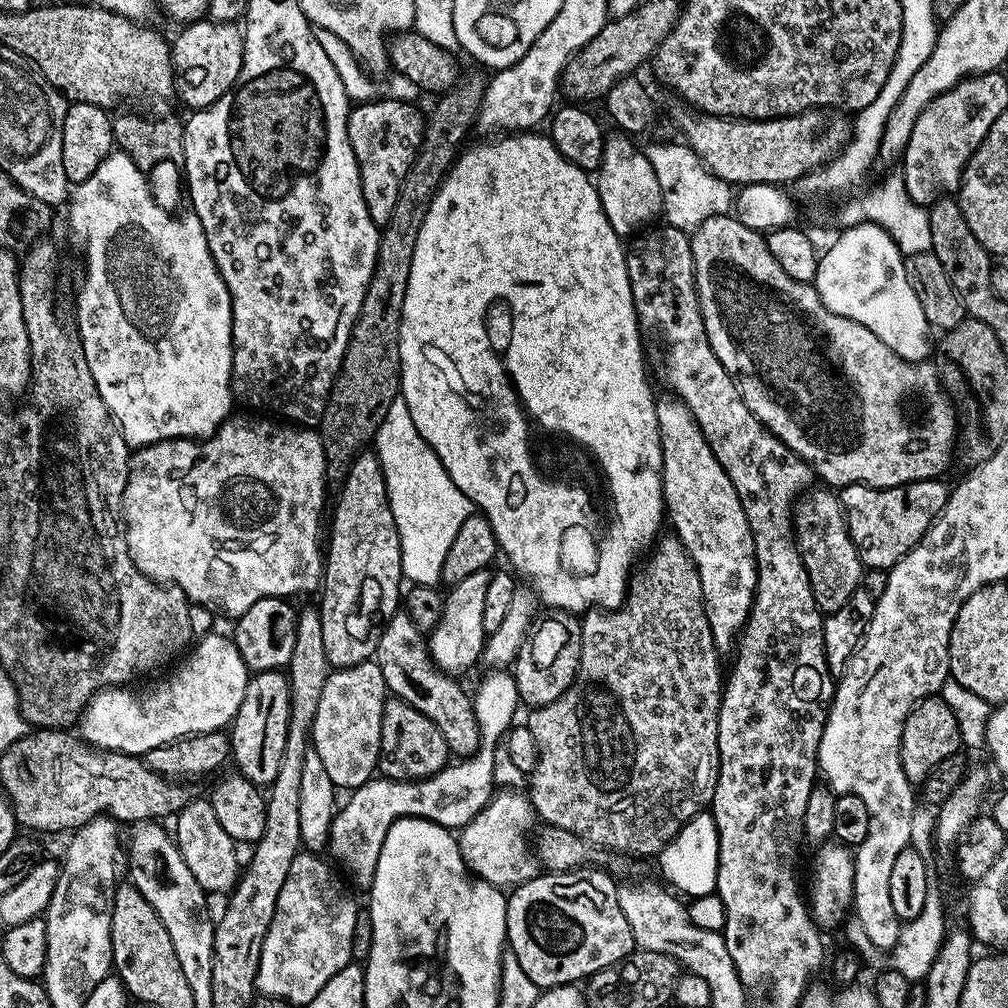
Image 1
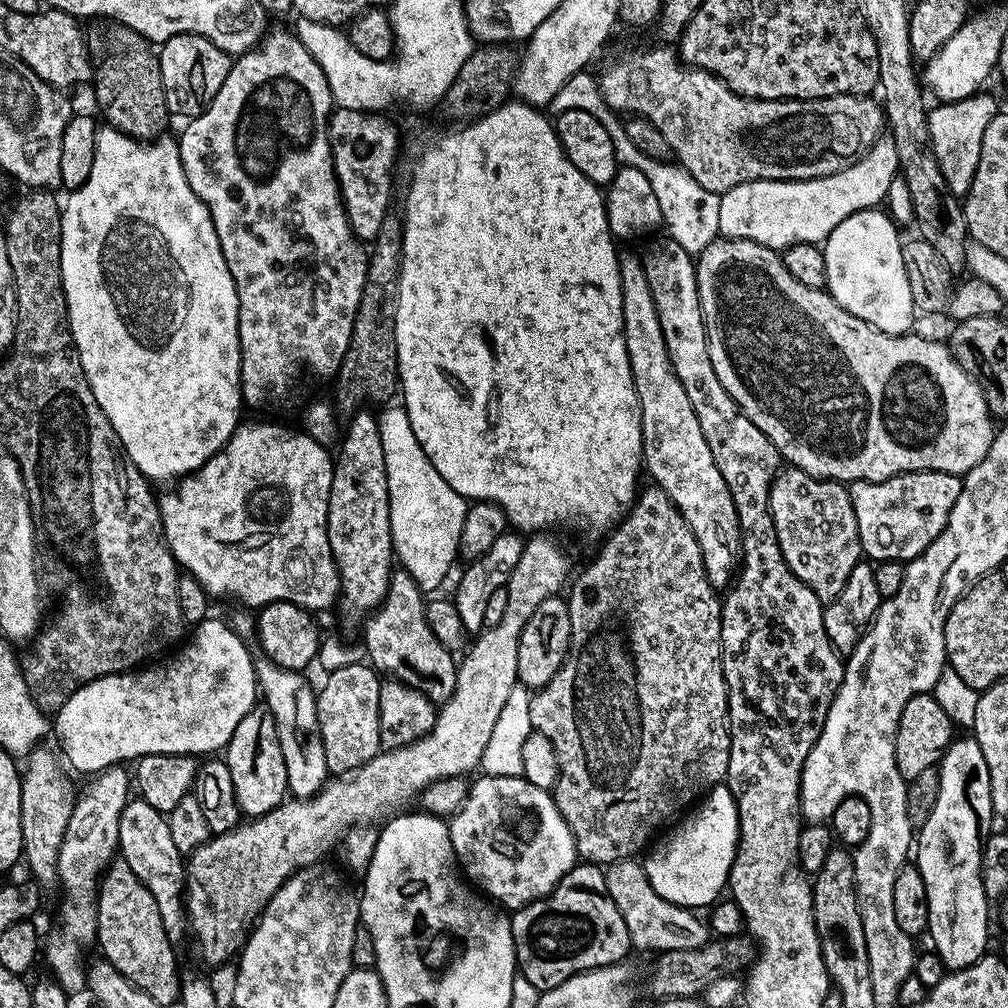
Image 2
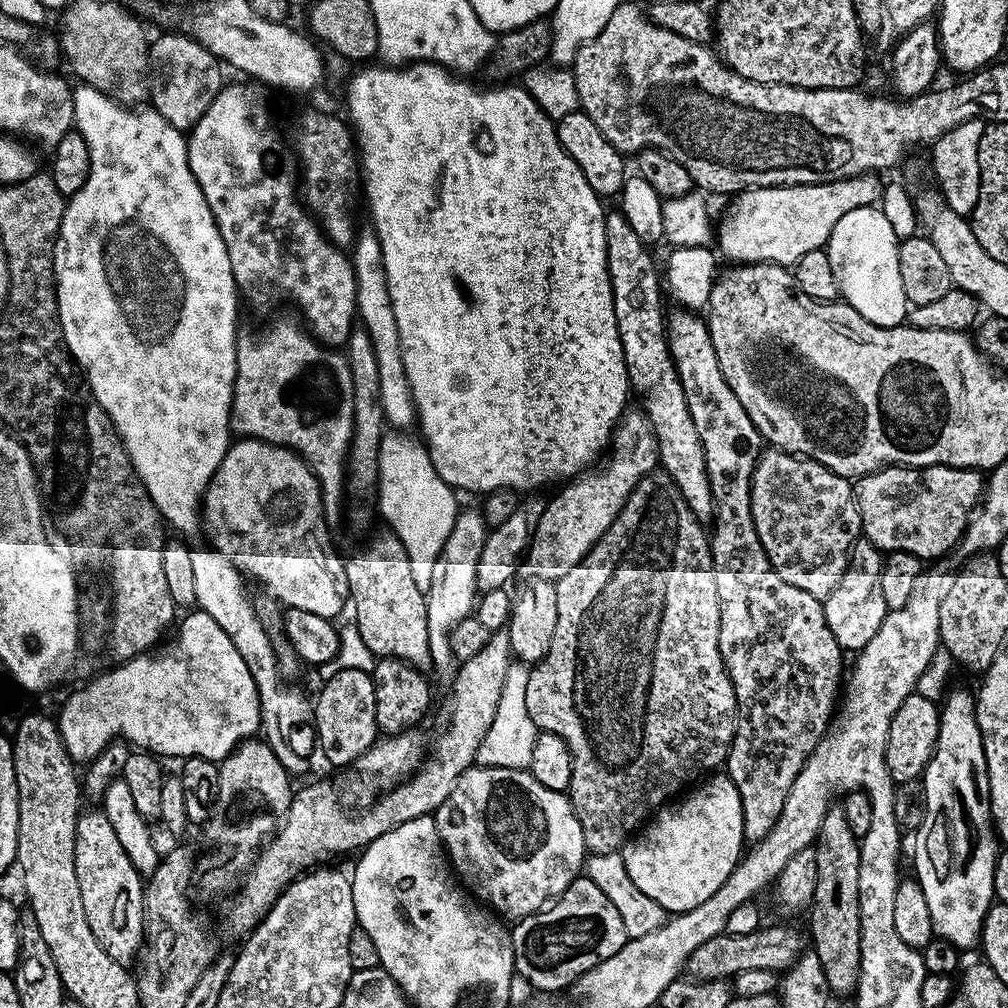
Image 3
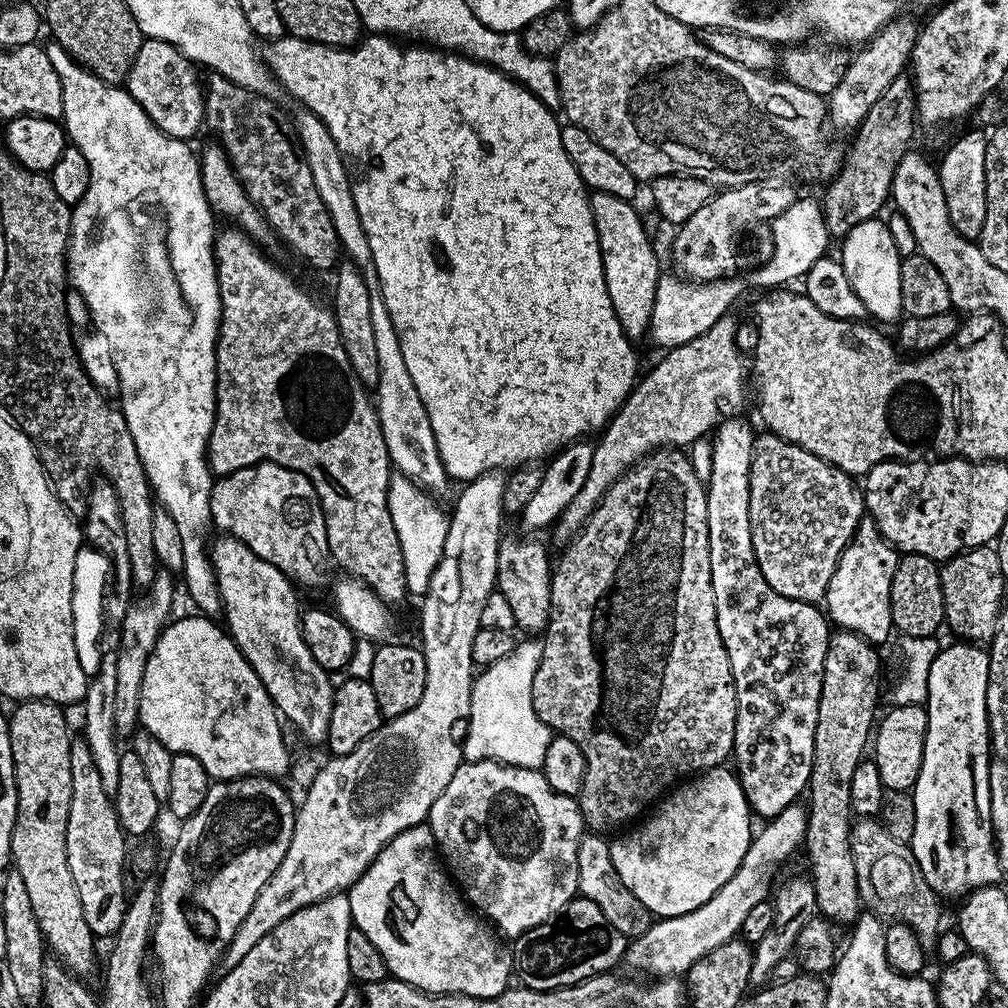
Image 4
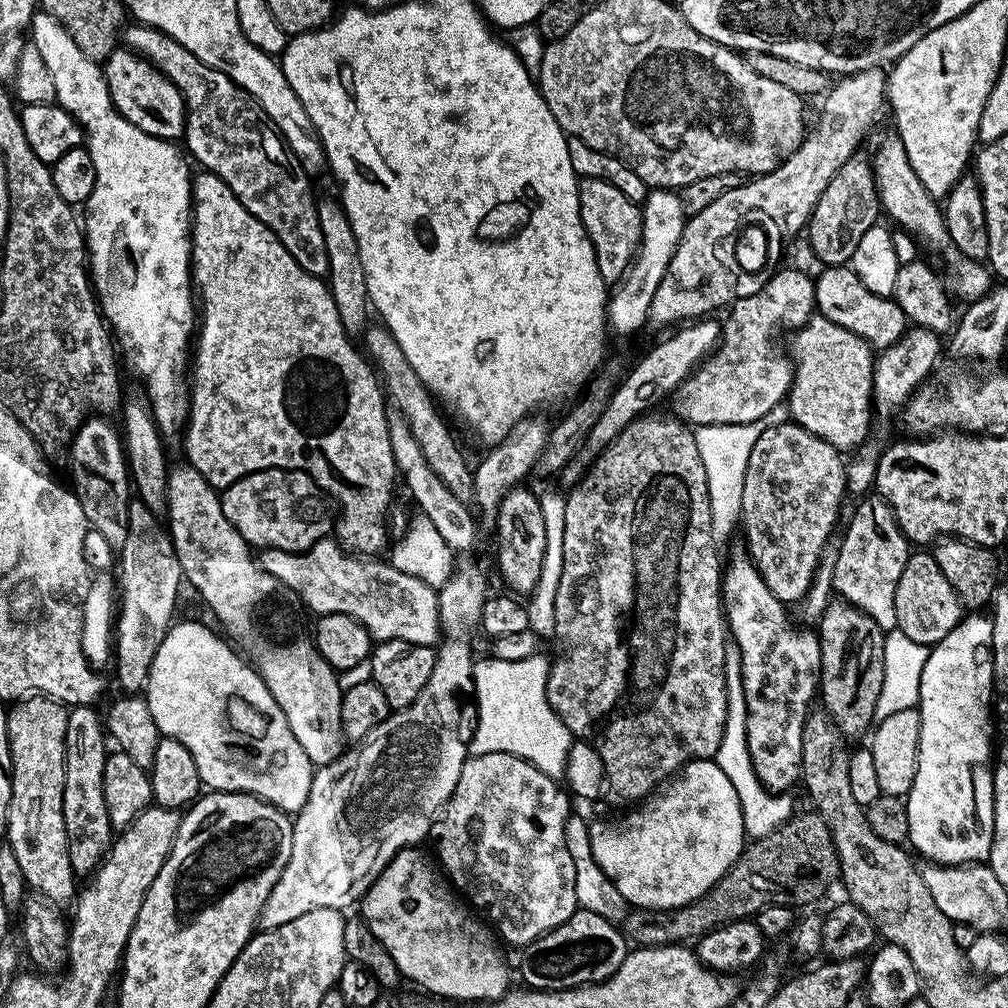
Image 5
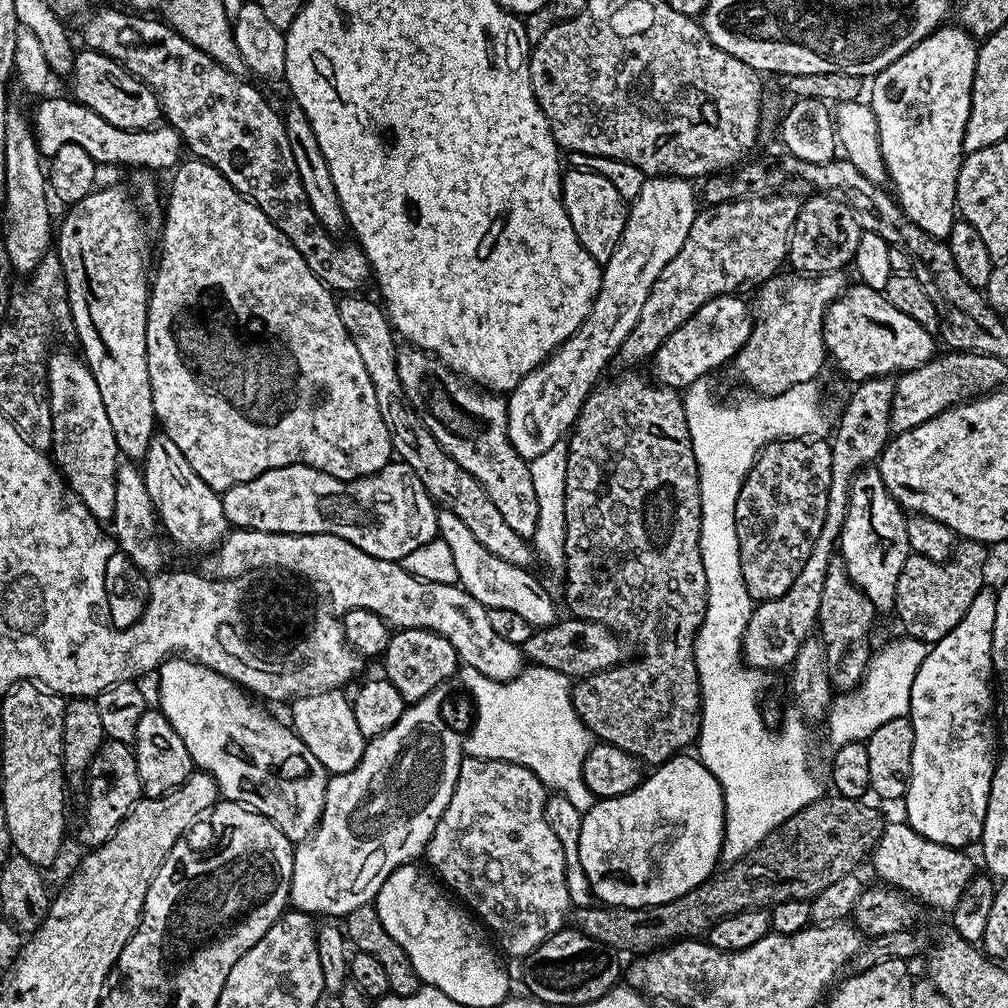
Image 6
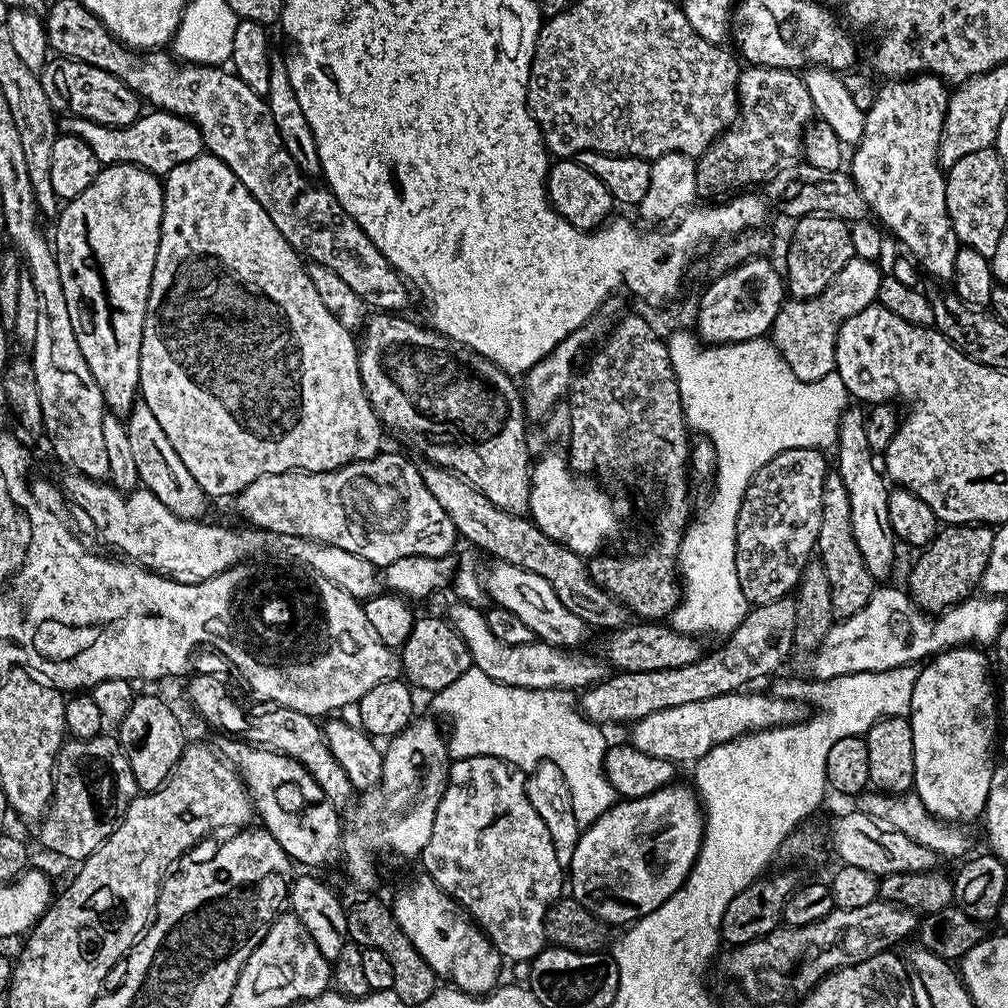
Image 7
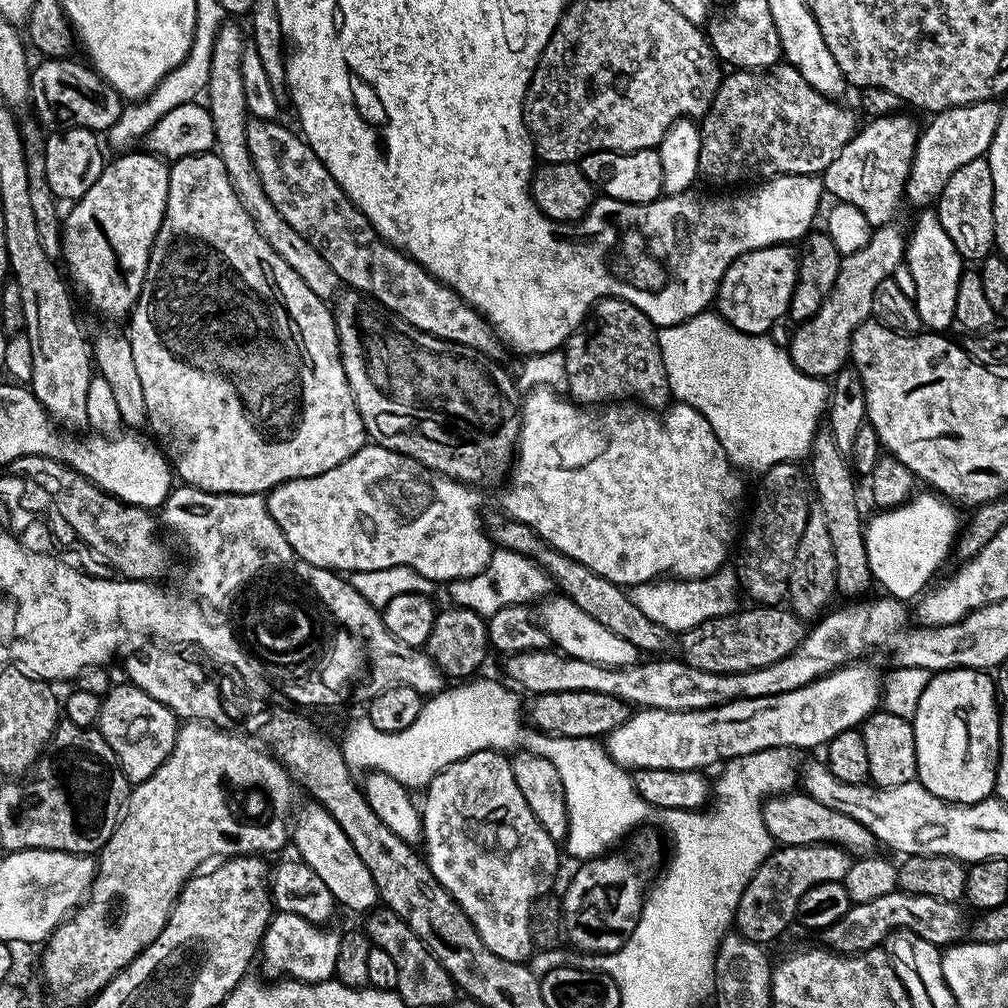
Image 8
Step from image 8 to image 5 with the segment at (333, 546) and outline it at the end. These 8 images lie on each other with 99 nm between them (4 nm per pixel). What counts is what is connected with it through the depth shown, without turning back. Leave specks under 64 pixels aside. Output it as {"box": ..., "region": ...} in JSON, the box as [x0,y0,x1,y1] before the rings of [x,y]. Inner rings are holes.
{"box":[220,468,324,552],"region":[[[271,468],[243,476],[238,482],[223,489],[220,496],[222,514],[230,518],[234,530],[242,534],[242,538],[253,549],[277,548],[287,552],[298,552],[311,546],[321,539],[320,527],[324,524],[324,504],[321,499],[320,488],[304,472],[297,472],[287,468]]]}

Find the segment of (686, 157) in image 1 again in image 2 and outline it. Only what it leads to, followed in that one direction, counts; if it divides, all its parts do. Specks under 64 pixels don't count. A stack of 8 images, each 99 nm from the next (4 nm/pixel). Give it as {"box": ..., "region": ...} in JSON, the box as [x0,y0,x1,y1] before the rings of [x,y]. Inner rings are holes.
{"box":[551,70,721,254],"region":[[[585,70],[574,74],[574,78],[570,78],[570,82],[566,82],[566,86],[558,90],[558,94],[554,94],[551,111],[559,114],[566,110],[586,110],[586,114],[594,114],[594,118],[598,118],[598,122],[606,126],[610,142],[614,142],[617,161],[623,167],[637,168],[642,170],[642,174],[646,174],[650,186],[654,189],[654,195],[658,198],[658,210],[662,210],[662,224],[667,235],[687,252],[698,254],[706,250],[706,246],[710,246],[710,242],[714,242],[721,235],[718,224],[719,195],[706,190],[706,186],[699,184],[679,163],[665,162],[642,154],[642,150],[638,150],[638,146],[634,146],[634,142],[630,142],[630,137],[626,135],[624,120],[606,106],[600,94],[597,77],[590,73],[591,71]]]}

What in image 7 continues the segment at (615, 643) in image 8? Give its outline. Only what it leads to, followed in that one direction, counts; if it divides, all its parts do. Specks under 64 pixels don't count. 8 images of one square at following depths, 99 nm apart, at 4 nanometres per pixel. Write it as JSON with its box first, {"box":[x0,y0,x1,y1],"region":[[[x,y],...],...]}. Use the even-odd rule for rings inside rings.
{"box":[486,562,586,650],"region":[[[499,562],[491,565],[493,568],[486,572],[487,599],[497,608],[505,608],[518,614],[526,626],[530,626],[533,637],[537,641],[553,644],[556,648],[565,650],[575,649],[575,644],[584,640],[586,626],[582,618],[576,617],[571,610],[562,606],[558,594],[554,594],[554,586],[546,582],[546,578],[538,578],[538,574],[530,574],[530,570],[522,570],[513,564],[501,564]]]}

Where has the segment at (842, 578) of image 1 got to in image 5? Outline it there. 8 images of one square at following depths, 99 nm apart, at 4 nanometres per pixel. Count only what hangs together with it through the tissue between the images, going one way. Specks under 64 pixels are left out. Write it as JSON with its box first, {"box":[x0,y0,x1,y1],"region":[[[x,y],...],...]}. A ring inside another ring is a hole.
{"box":[742,422,848,602],"region":[[[795,422],[768,424],[761,427],[758,442],[750,458],[742,486],[742,525],[748,539],[746,551],[756,564],[760,577],[777,598],[800,602],[808,592],[823,548],[833,539],[832,527],[840,516],[840,507],[848,492],[846,460],[840,449],[830,446]]]}

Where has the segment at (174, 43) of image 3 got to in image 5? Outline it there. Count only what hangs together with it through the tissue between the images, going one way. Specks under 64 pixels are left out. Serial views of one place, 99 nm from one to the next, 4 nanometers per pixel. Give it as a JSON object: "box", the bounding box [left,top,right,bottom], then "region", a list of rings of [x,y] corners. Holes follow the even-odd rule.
{"box":[102,46,188,142],"region":[[[124,46],[117,47],[115,52],[109,54],[102,67],[110,98],[126,122],[134,122],[138,130],[146,130],[146,134],[160,140],[176,142],[183,137],[188,111],[184,105],[184,95],[170,78],[163,76],[149,60]]]}

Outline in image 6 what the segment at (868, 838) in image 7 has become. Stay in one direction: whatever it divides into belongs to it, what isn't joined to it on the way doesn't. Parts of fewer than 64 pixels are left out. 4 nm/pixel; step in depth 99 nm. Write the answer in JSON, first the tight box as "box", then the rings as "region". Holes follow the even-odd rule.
{"box":[870,822,978,910],"region":[[[888,822],[884,825],[880,841],[871,850],[870,861],[885,885],[907,892],[916,897],[921,905],[951,910],[958,906],[966,886],[972,883],[973,876],[978,872],[978,864],[976,868],[968,854],[959,848],[930,842],[930,838],[918,834],[907,822]]]}

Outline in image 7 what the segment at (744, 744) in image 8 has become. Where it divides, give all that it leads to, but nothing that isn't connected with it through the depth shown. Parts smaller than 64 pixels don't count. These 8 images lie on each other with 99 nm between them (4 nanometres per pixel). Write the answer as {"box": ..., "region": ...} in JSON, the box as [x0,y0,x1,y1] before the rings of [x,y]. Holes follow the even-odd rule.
{"box":[630,691,805,762],"region":[[[743,691],[730,692],[709,700],[658,710],[631,725],[630,743],[642,750],[642,754],[650,754],[654,758],[695,762],[701,760],[711,748],[747,736],[749,732],[760,732],[763,728],[783,728],[786,724],[798,724],[805,719],[801,701],[790,700],[779,694],[774,697],[744,695]]]}

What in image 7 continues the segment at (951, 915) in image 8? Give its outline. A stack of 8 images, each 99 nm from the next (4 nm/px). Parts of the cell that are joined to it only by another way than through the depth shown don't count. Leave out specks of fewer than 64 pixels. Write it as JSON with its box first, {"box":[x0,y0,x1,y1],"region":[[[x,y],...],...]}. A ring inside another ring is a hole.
{"box":[724,898,918,1005],"region":[[[877,898],[869,905],[855,907],[854,909],[842,909],[835,907],[826,918],[822,918],[817,924],[790,928],[781,926],[775,928],[770,934],[758,938],[749,944],[741,944],[733,947],[732,952],[724,960],[724,968],[740,983],[740,988],[745,997],[751,1000],[753,1005],[760,1004],[792,1004],[804,999],[815,984],[820,983],[826,976],[849,968],[858,966],[858,962],[866,962],[866,958],[874,958],[880,952],[895,949],[899,940],[911,937],[918,927],[918,916],[911,908],[903,908],[892,904],[889,900]]]}

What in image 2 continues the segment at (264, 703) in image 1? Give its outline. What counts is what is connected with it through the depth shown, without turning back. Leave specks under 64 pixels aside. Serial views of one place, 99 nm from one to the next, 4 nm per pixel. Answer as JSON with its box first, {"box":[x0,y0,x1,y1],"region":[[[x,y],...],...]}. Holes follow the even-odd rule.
{"box":[226,707,289,817],"region":[[[266,707],[250,709],[246,718],[238,722],[238,730],[234,730],[226,749],[226,763],[234,786],[236,804],[245,817],[264,816],[283,804],[289,795],[286,762],[282,758],[278,730]]]}

